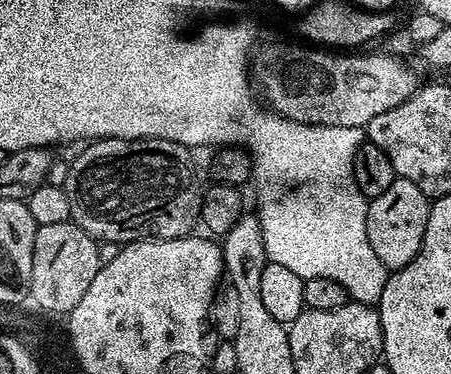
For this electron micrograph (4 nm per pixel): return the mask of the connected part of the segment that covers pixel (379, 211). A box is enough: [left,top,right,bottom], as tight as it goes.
[367,178,432,270]

